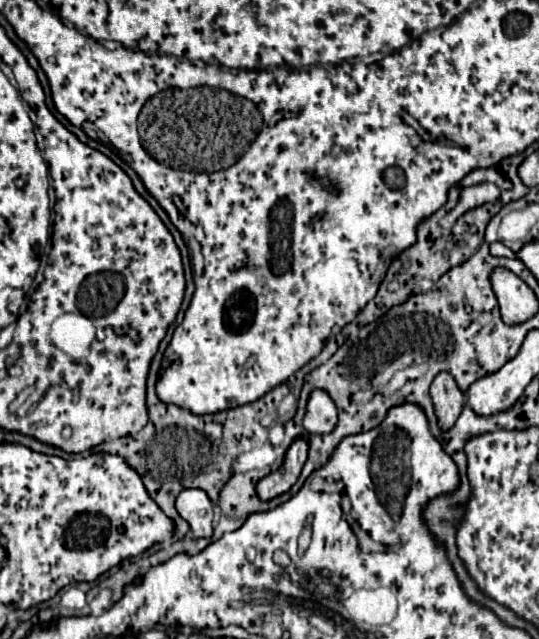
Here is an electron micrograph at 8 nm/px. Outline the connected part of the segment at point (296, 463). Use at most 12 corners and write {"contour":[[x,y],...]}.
{"contour":[[299,438],[287,450],[283,466],[257,484],[267,502],[289,492],[305,460],[307,442]]}

